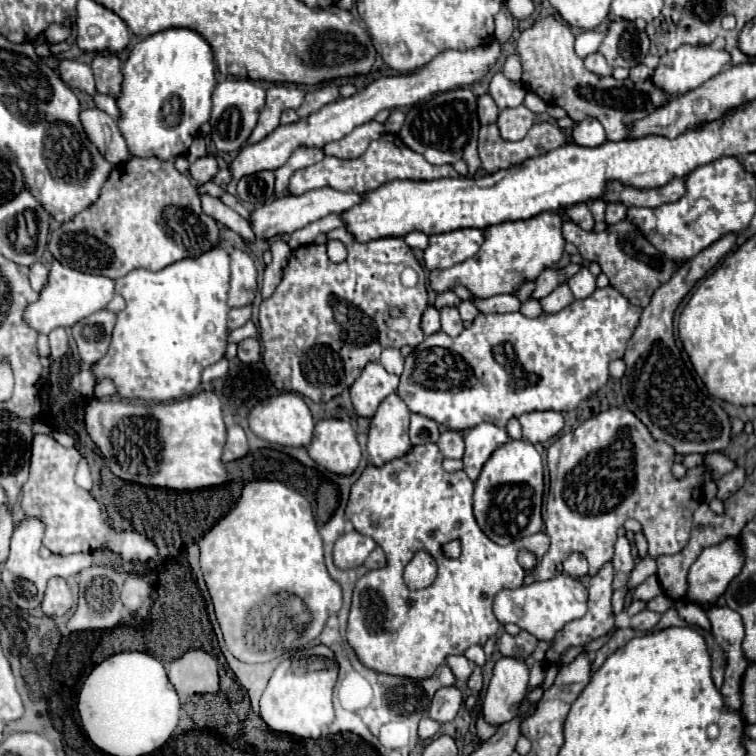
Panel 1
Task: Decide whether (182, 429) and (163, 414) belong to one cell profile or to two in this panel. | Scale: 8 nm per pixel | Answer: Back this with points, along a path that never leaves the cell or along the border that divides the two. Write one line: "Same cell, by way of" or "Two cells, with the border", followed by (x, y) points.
Same cell, by way of (173, 420)

